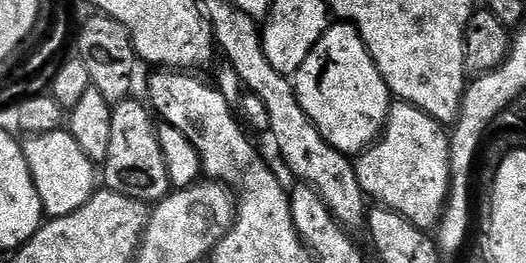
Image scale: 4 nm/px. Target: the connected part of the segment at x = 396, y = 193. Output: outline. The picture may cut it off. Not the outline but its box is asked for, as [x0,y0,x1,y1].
[354,100,450,231]

